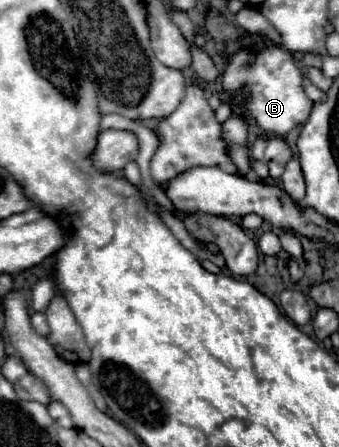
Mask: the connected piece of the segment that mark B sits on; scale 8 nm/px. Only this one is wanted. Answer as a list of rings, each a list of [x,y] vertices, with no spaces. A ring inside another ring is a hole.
[[[269,46],[261,50],[253,62],[253,66],[247,66],[247,50],[237,52],[231,58],[231,64],[227,66],[223,78],[223,88],[231,92],[233,98],[241,98],[237,92],[247,92],[245,94],[245,108],[243,112],[253,118],[265,132],[273,132],[277,136],[285,136],[291,132],[295,126],[307,122],[309,110],[313,108],[313,102],[307,98],[303,90],[303,76],[293,60],[291,52],[287,52],[281,46]]]

